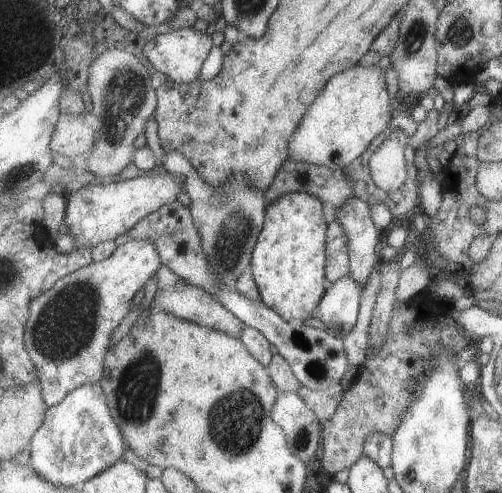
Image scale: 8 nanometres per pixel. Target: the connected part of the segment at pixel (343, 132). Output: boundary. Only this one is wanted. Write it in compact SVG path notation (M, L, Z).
M354 65L334 76L324 94L306 112L290 139L290 159L343 170L366 152L373 140L389 127L398 98L390 98L385 69L377 65Z

